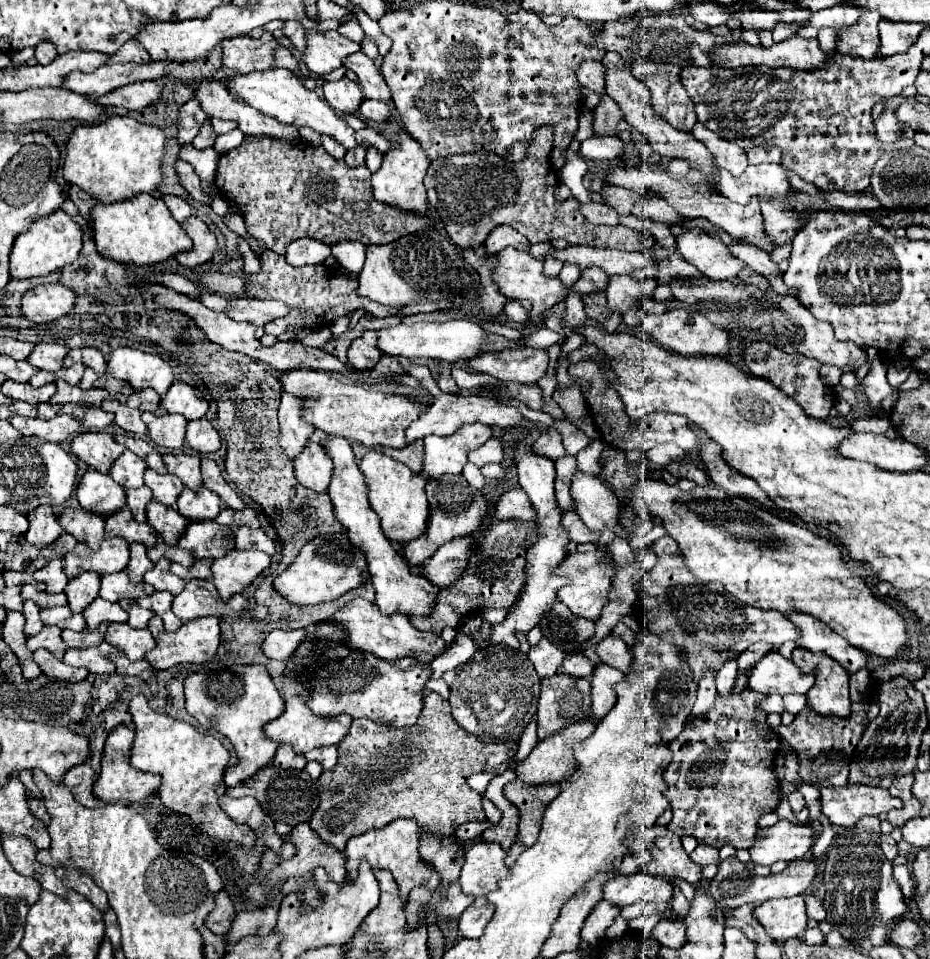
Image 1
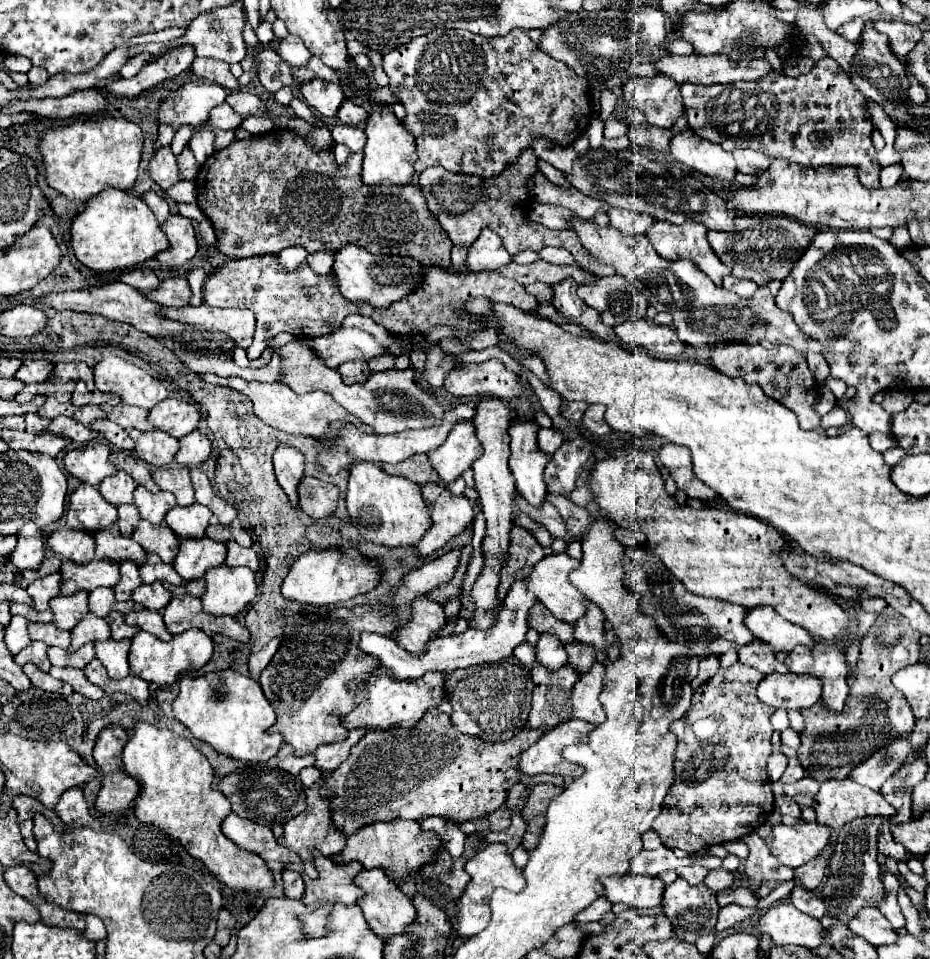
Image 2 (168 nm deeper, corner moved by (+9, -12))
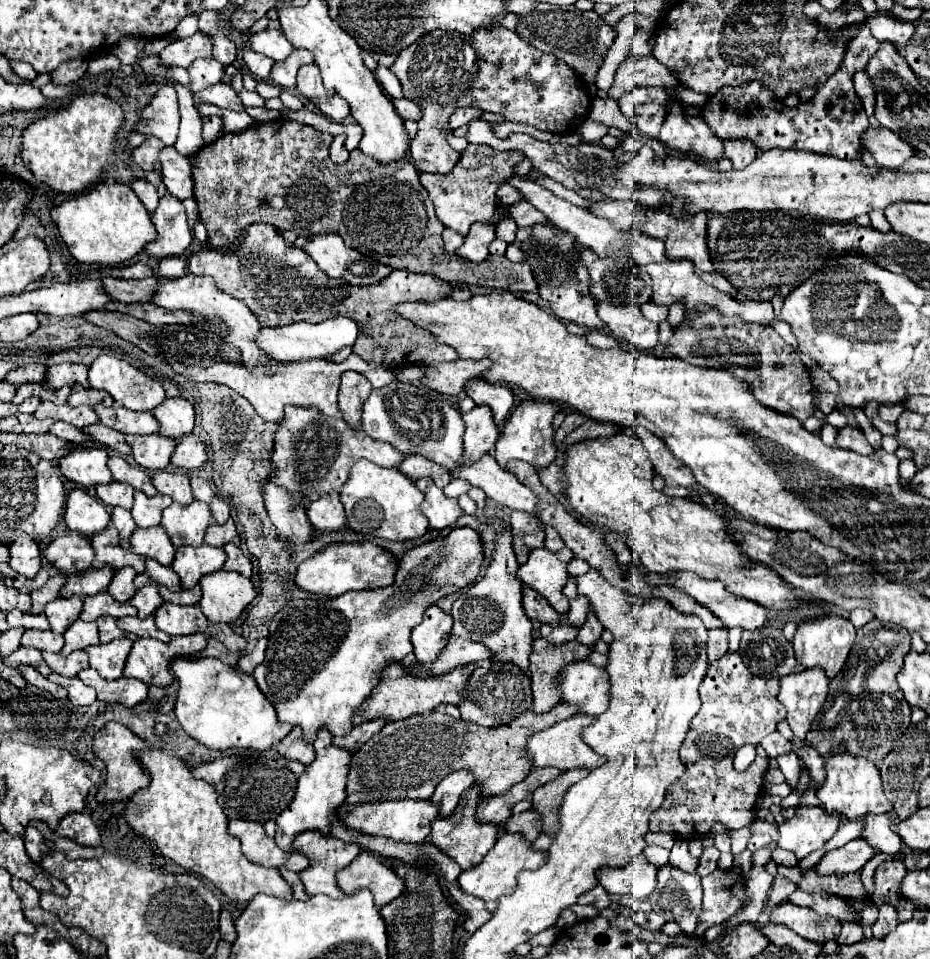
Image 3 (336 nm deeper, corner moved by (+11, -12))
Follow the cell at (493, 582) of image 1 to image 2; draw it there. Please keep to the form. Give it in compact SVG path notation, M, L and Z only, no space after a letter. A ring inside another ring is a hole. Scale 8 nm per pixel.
M512 528L510 530L510 548L506 554L506 562L500 570L500 584L498 584L498 600L504 600L512 582L528 576L536 562L544 558L544 548L536 542L534 536L530 536L524 528Z

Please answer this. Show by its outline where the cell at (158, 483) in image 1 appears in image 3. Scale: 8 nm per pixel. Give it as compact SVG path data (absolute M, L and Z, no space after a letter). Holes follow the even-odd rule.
M136 490L134 492L134 508L132 508L132 516L134 516L136 526L140 526L140 528L158 526L162 510L168 508L170 504L172 504L170 496L156 494L154 498L148 498L144 492Z

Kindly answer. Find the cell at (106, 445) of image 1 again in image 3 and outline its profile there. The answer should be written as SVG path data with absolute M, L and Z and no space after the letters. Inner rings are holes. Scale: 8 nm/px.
M78 448L58 460L58 468L64 478L78 486L98 486L112 482L112 474L106 466L108 454L102 448Z

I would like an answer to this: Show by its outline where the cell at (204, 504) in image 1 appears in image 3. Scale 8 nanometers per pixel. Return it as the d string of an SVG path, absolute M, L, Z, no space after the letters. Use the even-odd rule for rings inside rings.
M198 500L188 506L172 504L162 514L162 526L166 528L172 544L178 546L200 546L210 524L210 508Z

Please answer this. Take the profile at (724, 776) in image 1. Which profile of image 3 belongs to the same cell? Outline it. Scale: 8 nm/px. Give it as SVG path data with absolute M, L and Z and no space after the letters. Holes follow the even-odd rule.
M726 652L714 660L700 686L702 708L694 716L688 736L680 748L686 774L666 792L659 810L650 816L650 830L672 834L677 840L704 838L714 822L726 824L730 830L740 830L754 822L760 786L768 770L766 752L760 740L776 730L776 724L786 718L786 708L770 694L768 678L752 674L738 652ZM738 744L756 746L756 760L748 772L736 772L732 766Z

